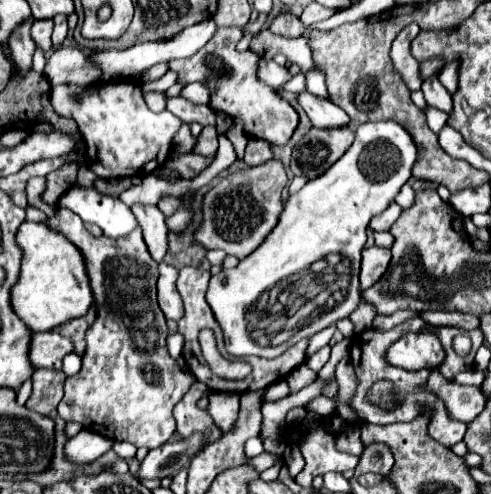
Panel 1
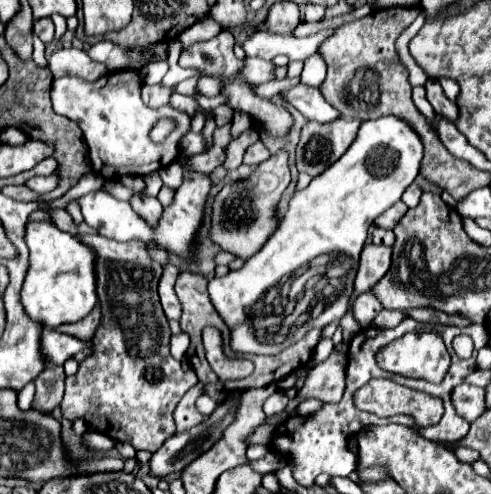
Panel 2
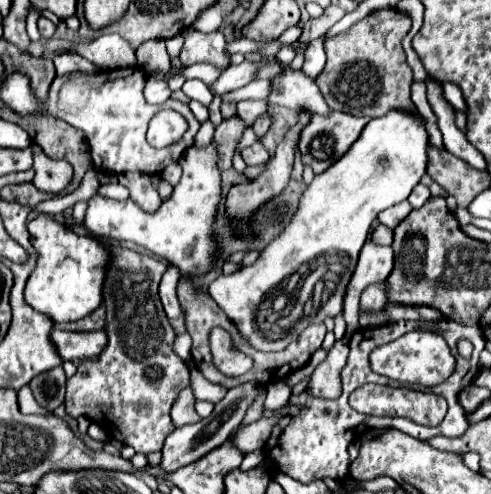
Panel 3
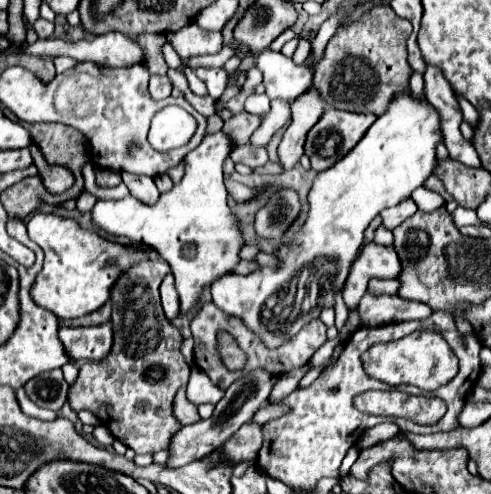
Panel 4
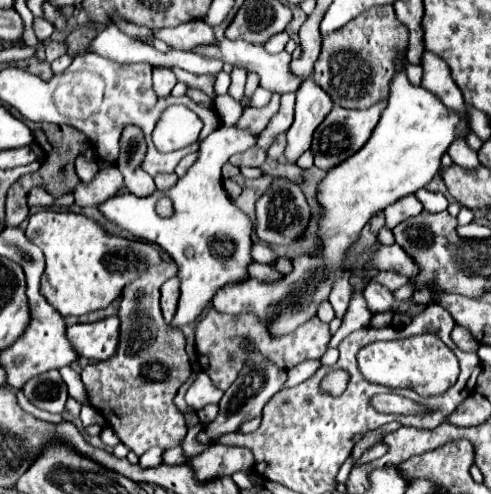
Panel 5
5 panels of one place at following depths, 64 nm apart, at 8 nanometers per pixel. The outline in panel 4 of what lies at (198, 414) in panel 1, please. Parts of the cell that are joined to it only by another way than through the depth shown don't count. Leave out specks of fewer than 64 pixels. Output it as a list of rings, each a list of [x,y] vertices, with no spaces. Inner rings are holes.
[[[182,386],[174,398],[174,416],[182,422],[182,424],[194,424],[196,420],[200,420],[198,410],[192,402],[186,400],[186,386]]]

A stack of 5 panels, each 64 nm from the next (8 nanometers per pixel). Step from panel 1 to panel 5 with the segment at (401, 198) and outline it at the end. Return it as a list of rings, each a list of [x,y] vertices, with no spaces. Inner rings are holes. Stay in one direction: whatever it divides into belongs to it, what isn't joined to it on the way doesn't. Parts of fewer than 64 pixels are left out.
[[[426,188],[418,190],[418,192],[416,192],[416,198],[424,204],[424,210],[428,210],[428,212],[442,212],[442,210],[446,210],[446,206],[448,206],[448,200],[444,198],[444,194],[440,194],[440,192],[430,192],[430,190],[426,190]]]

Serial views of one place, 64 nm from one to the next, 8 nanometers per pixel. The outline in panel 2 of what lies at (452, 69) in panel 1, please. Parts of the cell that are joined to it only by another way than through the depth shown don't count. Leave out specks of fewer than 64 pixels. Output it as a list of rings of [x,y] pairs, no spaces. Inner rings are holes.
[[[440,78],[438,80],[440,82],[440,86],[442,86],[442,90],[444,90],[444,94],[448,96],[448,100],[452,100],[452,102],[456,102],[456,98],[458,98],[458,84],[454,82],[454,80],[450,80],[450,78]]]

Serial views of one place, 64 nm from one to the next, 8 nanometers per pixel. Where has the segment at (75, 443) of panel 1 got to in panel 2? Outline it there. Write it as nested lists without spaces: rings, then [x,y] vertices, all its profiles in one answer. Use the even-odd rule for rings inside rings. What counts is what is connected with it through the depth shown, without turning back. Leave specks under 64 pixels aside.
[[[86,432],[86,434],[84,434],[84,442],[86,442],[86,446],[88,446],[90,450],[96,450],[96,452],[100,452],[100,450],[110,450],[110,448],[114,448],[114,444],[116,444],[110,436],[104,436],[104,434],[100,434],[100,432]]]

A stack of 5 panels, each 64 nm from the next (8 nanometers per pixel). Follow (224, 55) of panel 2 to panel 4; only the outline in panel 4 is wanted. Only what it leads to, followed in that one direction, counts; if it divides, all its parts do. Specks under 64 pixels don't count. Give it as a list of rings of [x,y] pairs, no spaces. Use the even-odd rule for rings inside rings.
[[[188,24],[188,28],[180,28],[180,32],[170,32],[166,38],[174,50],[182,58],[200,56],[200,54],[216,54],[222,48],[220,32],[204,32],[198,24]]]

